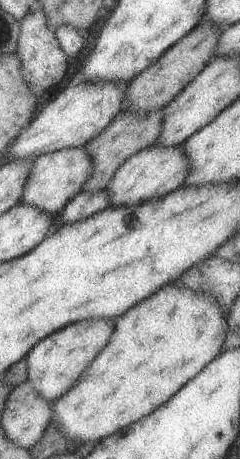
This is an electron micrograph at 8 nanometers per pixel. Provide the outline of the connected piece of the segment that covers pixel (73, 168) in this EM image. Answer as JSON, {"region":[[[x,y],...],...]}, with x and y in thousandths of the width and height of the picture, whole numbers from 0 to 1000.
{"region":[[[354,318],[167,338],[133,364],[88,440],[154,449],[171,460],[233,471],[325,420],[342,418],[346,405],[392,373],[388,349]]]}

